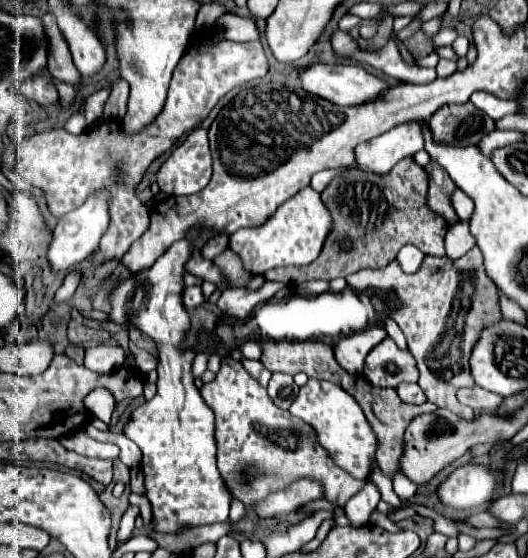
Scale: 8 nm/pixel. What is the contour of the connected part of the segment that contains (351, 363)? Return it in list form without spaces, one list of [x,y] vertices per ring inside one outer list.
[[[370,326],[362,332],[340,338],[334,346],[336,362],[347,372],[360,374],[364,369],[364,360],[368,352],[386,338],[386,330],[382,326]]]

